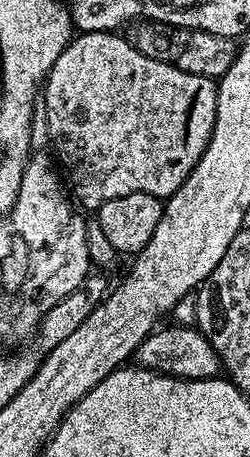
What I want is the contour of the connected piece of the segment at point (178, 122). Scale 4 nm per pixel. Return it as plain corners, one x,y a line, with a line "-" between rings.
85,32
76,35
66,50
57,58
57,62
53,62
51,72
47,75
45,87
41,92
41,108
42,111
43,108
47,111
47,132
51,135
52,146
55,147
54,155
69,181
69,188
74,199
76,201
79,199
85,207
91,208
91,210
98,210
102,204
113,198
121,198
138,192
166,198
178,190
181,182
185,182
185,178
189,178
193,166
197,166
197,162
213,134
213,126
217,118
217,84
216,81
209,78
189,74
177,66
169,66
165,62
157,62
153,58
141,54
132,46
130,39
123,37
122,40
115,32

